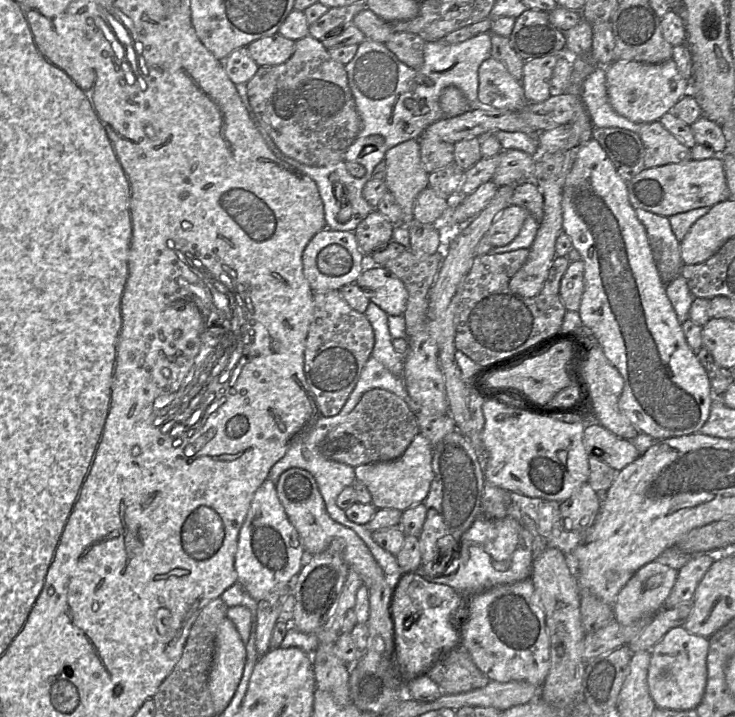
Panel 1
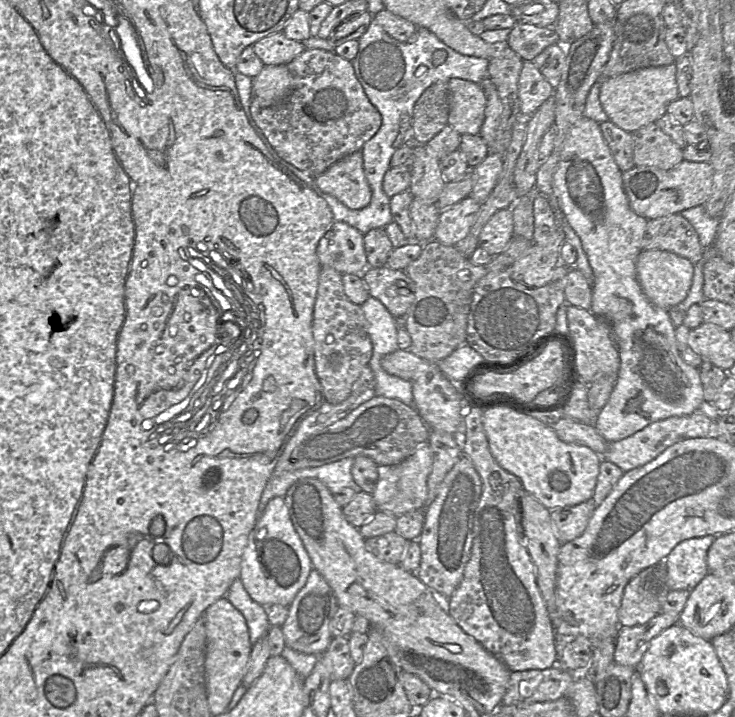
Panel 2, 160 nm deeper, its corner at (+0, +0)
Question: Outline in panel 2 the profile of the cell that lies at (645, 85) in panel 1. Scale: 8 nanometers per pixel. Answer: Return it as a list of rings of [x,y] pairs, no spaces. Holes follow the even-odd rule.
[[[676,65],[634,70],[612,77],[601,84],[600,103],[609,121],[627,132],[656,122],[667,112],[667,107],[679,96],[676,81]]]

